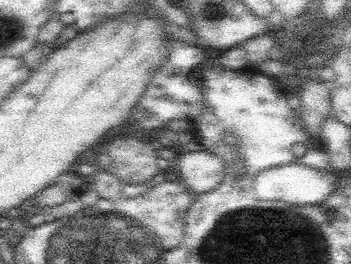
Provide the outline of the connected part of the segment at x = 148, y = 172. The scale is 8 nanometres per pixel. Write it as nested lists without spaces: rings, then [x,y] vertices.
[[[114,137],[110,143],[110,155],[114,159],[114,165],[109,172],[116,174],[123,185],[144,184],[161,170],[157,164],[156,149],[136,137]]]

